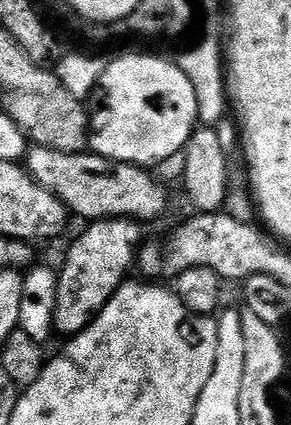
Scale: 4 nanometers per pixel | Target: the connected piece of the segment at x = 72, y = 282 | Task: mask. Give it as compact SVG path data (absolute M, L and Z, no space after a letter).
M105 218L103 221L93 222L89 224L86 228L88 228L70 247L66 259L64 261L63 267L60 267L59 273L57 277L59 279L58 291L56 292L56 301L55 301L55 323L53 328L57 334L64 334L65 337L72 337L75 336L77 333L84 332L88 326L91 325L92 318L97 315L100 310L103 309L106 302L110 300L110 298L117 292L117 290L122 286L125 282L128 272L131 269L134 269L134 262L137 260L138 257L138 250L142 244L142 236L140 237L140 229L141 226L137 224L137 222L131 219L123 219L123 218Z

